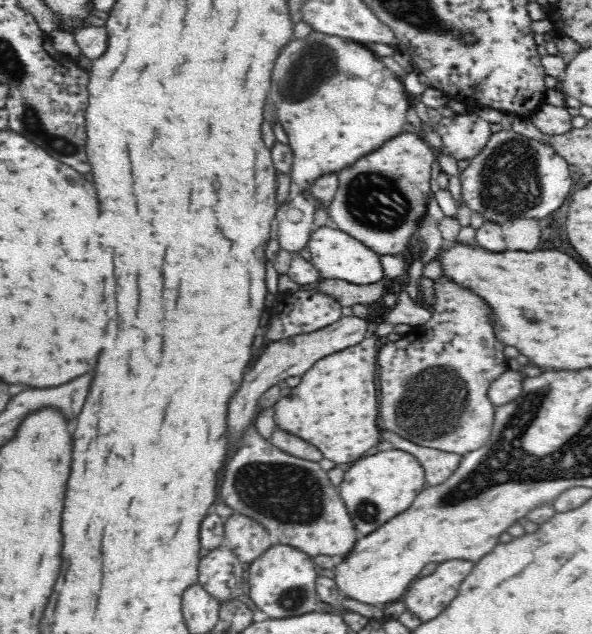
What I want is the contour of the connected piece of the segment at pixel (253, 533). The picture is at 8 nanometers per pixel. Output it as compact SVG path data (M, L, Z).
M234 512L224 520L223 544L242 562L251 563L272 545L268 530L253 518Z

